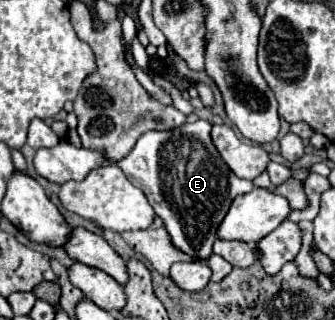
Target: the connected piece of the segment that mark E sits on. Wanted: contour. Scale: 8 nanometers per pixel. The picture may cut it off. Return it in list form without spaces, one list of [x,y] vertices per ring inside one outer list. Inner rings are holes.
[[[198,119],[172,131],[148,131],[138,139],[128,157],[116,161],[126,177],[146,193],[156,215],[164,221],[172,243],[198,259],[212,255],[218,225],[226,217],[234,197],[254,189],[252,181],[236,177],[222,161],[210,139],[210,129],[208,121]]]

